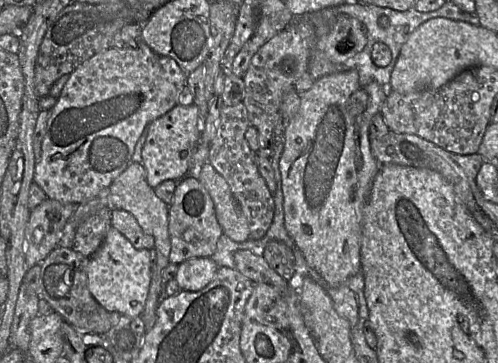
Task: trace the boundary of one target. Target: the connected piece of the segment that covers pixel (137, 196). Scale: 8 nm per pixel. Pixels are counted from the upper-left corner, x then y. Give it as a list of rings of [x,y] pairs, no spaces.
[[[131,162],[128,167],[113,180],[109,186],[110,209],[125,210],[131,213],[146,234],[151,235],[155,241],[156,261],[152,266],[152,277],[145,308],[141,314],[146,331],[150,330],[156,322],[156,312],[159,306],[159,296],[163,284],[162,271],[170,263],[169,255],[171,241],[168,232],[169,206],[163,202],[154,189],[147,182],[147,172],[142,163]]]

